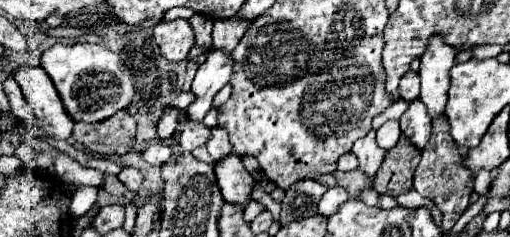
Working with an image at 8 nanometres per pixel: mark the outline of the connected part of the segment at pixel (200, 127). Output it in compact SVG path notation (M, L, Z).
M187 120L179 138L179 146L183 152L191 152L193 148L205 144L207 140L209 140L209 128L205 128L205 124Z

